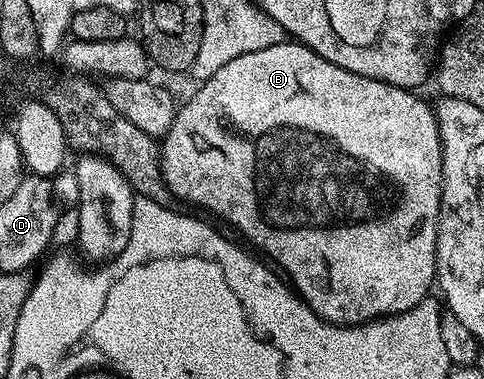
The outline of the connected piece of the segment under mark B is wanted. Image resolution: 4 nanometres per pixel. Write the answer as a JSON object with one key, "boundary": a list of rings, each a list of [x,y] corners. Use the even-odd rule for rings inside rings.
{"boundary":[[[283,40],[279,44],[271,44],[269,48],[259,48],[258,50],[247,50],[243,56],[229,58],[227,64],[219,68],[219,72],[208,75],[200,83],[202,85],[186,100],[178,109],[175,120],[171,128],[165,134],[160,143],[161,148],[161,173],[165,175],[172,195],[182,198],[185,202],[190,202],[193,206],[202,206],[205,210],[210,210],[213,214],[218,214],[221,218],[226,218],[233,226],[238,226],[259,249],[262,255],[270,254],[279,265],[280,269],[287,275],[288,281],[295,287],[296,293],[311,307],[320,318],[324,318],[337,326],[359,326],[362,322],[371,322],[379,318],[384,318],[386,314],[401,314],[403,311],[415,308],[427,297],[430,297],[434,289],[437,277],[437,226],[441,223],[441,173],[443,172],[443,156],[441,155],[441,136],[439,134],[439,124],[434,107],[429,106],[420,98],[420,93],[413,90],[404,90],[402,86],[392,86],[386,82],[380,82],[367,76],[359,76],[355,72],[347,72],[347,68],[339,68],[339,64],[331,64],[323,56],[319,56],[311,48],[307,48],[302,42],[296,40]]]}

